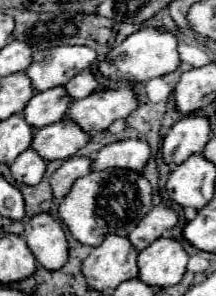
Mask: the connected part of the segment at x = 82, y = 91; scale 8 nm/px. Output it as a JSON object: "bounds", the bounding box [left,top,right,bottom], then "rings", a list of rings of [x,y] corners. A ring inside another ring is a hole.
{"bounds":[66,69,98,101],"rings":[[[86,69],[82,73],[78,73],[78,77],[70,79],[66,83],[66,91],[70,93],[70,97],[76,101],[76,99],[84,99],[88,97],[90,93],[94,93],[98,89],[98,79]]]}

